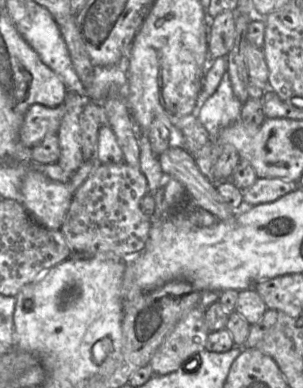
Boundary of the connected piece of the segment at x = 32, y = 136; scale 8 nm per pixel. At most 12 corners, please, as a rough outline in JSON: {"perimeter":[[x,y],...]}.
{"perimeter":[[64,104],[29,107],[20,140],[34,148],[48,134],[57,133]]}

